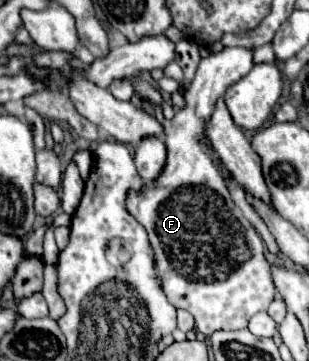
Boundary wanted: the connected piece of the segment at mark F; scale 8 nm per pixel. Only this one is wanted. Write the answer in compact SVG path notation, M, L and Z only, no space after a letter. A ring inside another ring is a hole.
M224 48L222 52L210 54L200 60L196 76L190 88L184 92L186 106L178 110L172 120L162 122L168 150L168 160L162 174L152 182L152 186L144 186L142 192L130 192L126 200L128 212L148 230L150 244L156 252L156 270L164 294L168 296L172 306L188 310L196 320L198 332L206 336L216 330L246 328L248 320L256 312L268 310L276 294L270 264L264 258L264 242L260 234L252 228L252 224L246 220L242 210L232 202L224 178L212 162L210 140L206 138L206 122L210 122L214 102L222 98L234 82L244 78L252 66L252 50L246 48Z

